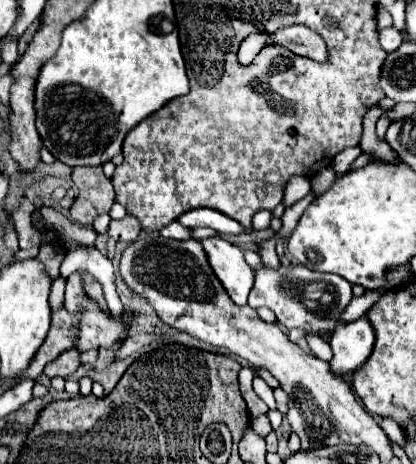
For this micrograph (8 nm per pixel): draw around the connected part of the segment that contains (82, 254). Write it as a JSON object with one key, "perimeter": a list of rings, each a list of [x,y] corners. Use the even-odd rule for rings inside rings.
{"perimeter":[[[83,248],[83,250],[73,250],[73,252],[67,252],[63,264],[61,264],[61,276],[67,278],[71,276],[73,272],[79,272],[79,270],[85,270],[89,274],[93,274],[101,284],[103,284],[103,290],[105,290],[105,298],[107,298],[107,306],[109,306],[109,312],[115,320],[121,320],[123,316],[123,304],[115,292],[115,270],[113,270],[113,264],[107,256],[103,256],[99,250],[91,250],[91,248]]]}

